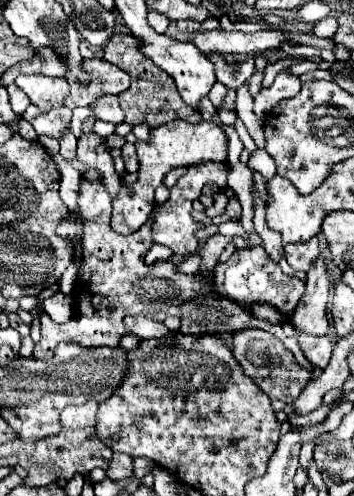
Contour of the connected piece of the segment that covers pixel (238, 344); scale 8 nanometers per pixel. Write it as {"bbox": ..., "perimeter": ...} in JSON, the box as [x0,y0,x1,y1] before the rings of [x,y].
{"bbox":[233,330,309,404],"perimeter":[[[239,330],[233,334],[233,354],[243,366],[245,374],[271,398],[283,400],[289,404],[309,382],[309,370],[299,366],[295,356],[277,340],[273,334],[265,330]]]}

